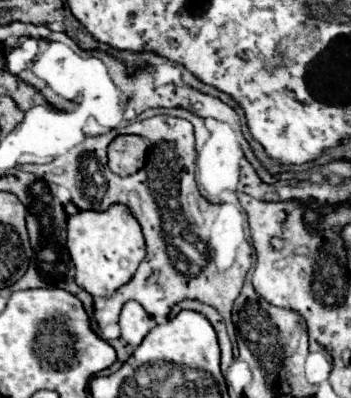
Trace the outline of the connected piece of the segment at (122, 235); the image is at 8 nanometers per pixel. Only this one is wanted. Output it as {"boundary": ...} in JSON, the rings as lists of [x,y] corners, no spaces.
{"boundary":[[[112,205],[108,211],[84,211],[68,219],[68,251],[76,265],[76,283],[92,297],[108,299],[118,287],[134,277],[144,259],[144,235],[140,223],[124,205]]]}

